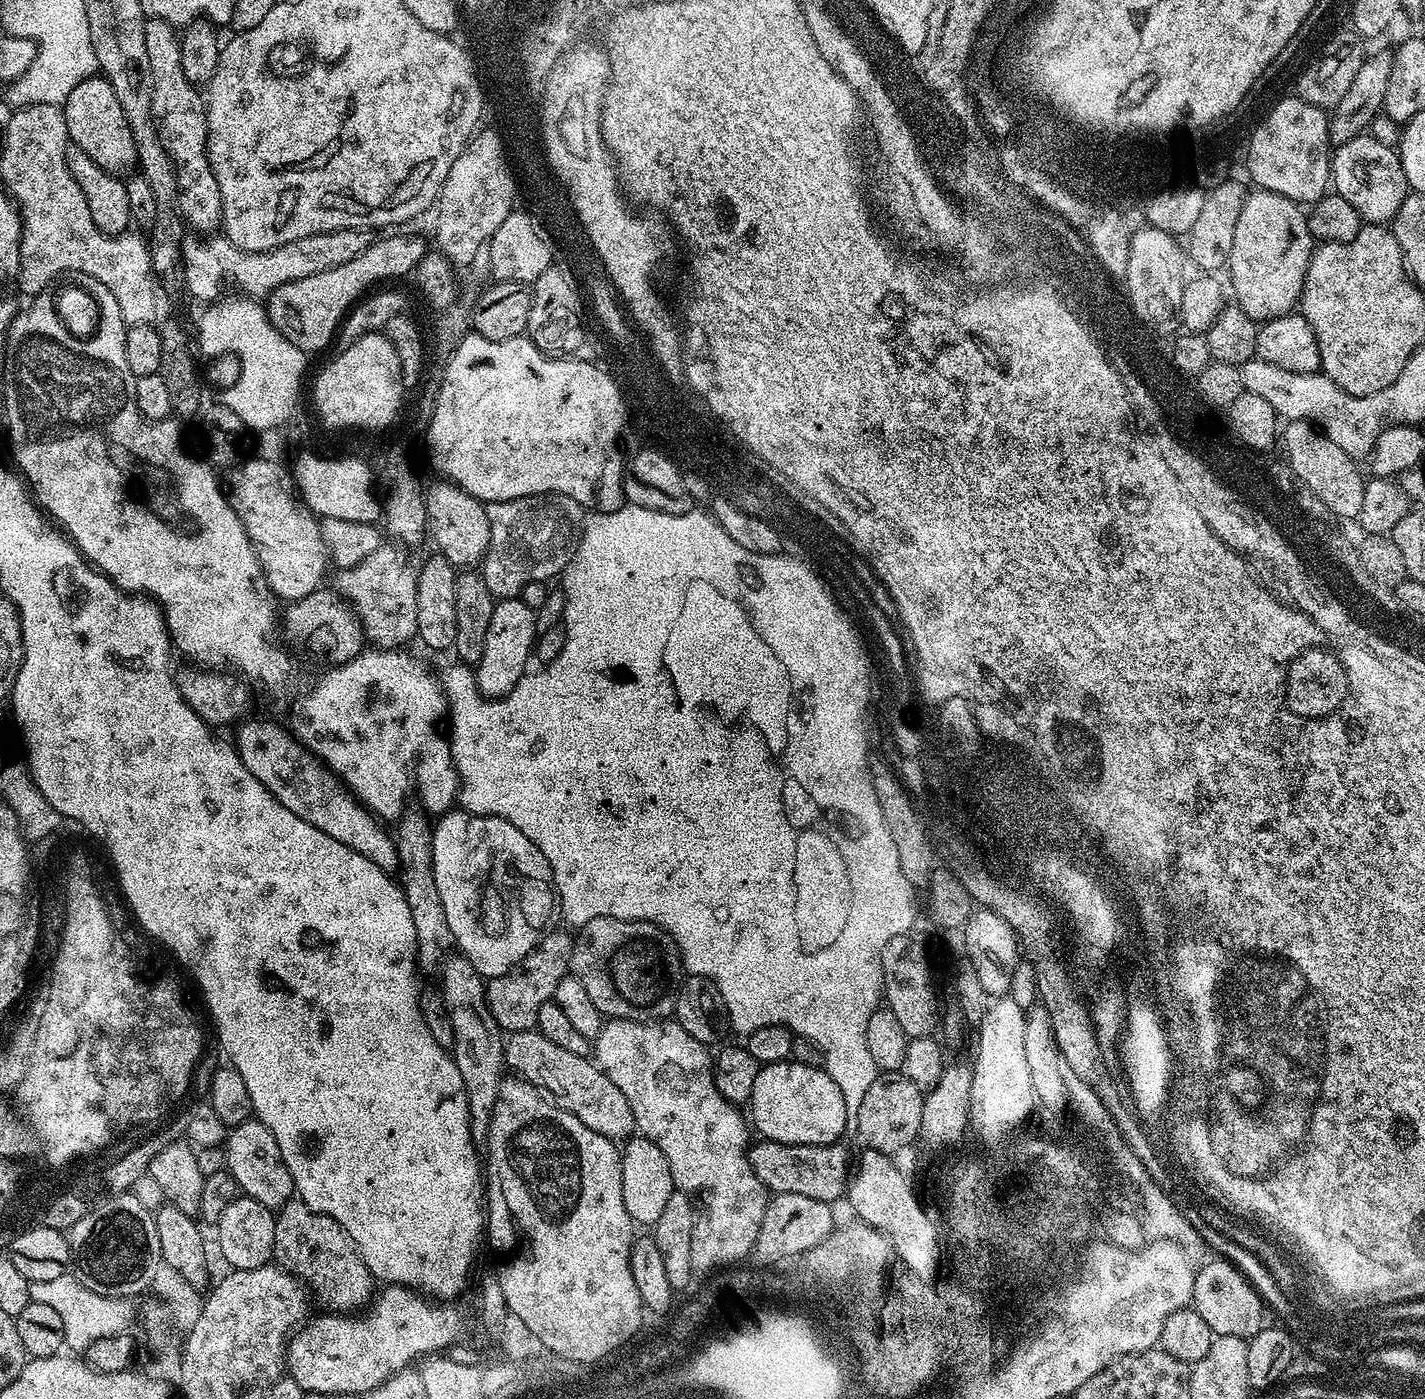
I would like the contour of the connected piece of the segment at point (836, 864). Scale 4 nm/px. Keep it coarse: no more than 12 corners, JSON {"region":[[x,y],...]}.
{"region":[[592,514],[465,812],[846,1110],[900,867],[795,555]]}

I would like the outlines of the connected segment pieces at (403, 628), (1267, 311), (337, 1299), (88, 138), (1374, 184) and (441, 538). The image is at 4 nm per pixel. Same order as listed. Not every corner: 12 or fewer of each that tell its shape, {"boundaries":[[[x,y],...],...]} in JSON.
{"boundaries":[[[381,543],[339,569],[369,645],[396,650],[416,636],[417,565]],[[1249,191],[1226,265],[1257,322],[1299,305],[1313,251],[1283,192]],[[287,1200],[275,1263],[329,1313],[373,1299],[373,1274],[334,1218]],[[103,75],[62,107],[69,141],[102,170],[136,164],[132,127]],[[1357,134],[1335,145],[1334,192],[1369,225],[1409,194],[1397,149]],[[457,484],[424,496],[439,555],[468,570],[483,561],[490,518]]]}

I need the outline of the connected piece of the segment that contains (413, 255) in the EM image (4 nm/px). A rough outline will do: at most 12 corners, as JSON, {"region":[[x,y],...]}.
{"region":[[423,235],[373,239],[358,258],[286,282],[268,320],[306,354],[341,331],[379,280],[411,277]]}

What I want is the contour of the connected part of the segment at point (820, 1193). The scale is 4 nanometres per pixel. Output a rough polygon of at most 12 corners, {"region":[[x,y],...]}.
{"region":[[760,1138],[748,1161],[769,1193],[831,1205],[850,1176],[843,1143]]}

